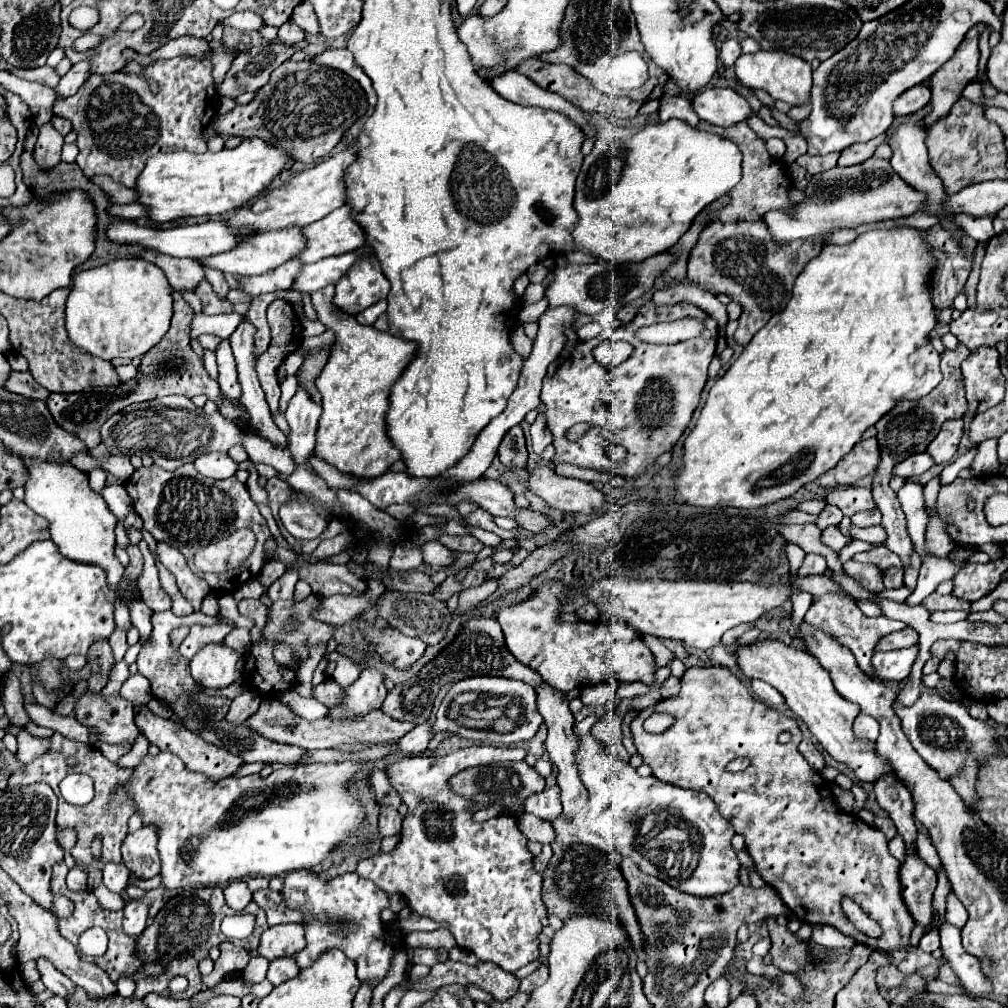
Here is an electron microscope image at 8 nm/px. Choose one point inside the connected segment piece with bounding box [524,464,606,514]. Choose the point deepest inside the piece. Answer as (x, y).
(567, 494)

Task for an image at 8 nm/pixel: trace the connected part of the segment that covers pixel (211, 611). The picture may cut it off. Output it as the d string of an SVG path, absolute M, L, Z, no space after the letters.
M211 592L204 598L201 605L201 612L209 616L214 616L219 613L218 596Z

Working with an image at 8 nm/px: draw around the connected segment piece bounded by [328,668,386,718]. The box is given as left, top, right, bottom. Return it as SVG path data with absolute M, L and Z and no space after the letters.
M376 668L362 670L360 678L344 688L344 702L338 706L328 706L330 718L358 718L382 706L386 698L386 688L382 688L382 672Z

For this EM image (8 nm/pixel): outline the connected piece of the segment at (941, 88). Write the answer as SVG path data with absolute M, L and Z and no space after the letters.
M982 24L968 30L962 44L954 52L954 56L934 72L930 78L932 88L932 100L928 102L930 114L924 118L924 124L930 126L932 122L946 116L952 108L952 104L960 98L966 84L976 80L978 74L978 30L982 30Z

